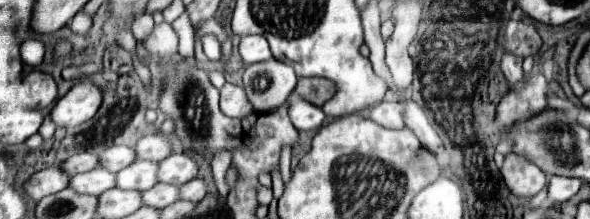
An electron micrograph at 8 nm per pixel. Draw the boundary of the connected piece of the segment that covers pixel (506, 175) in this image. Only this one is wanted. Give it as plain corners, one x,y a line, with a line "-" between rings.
508,153
500,175
516,197
534,197
546,185
546,173
516,153

